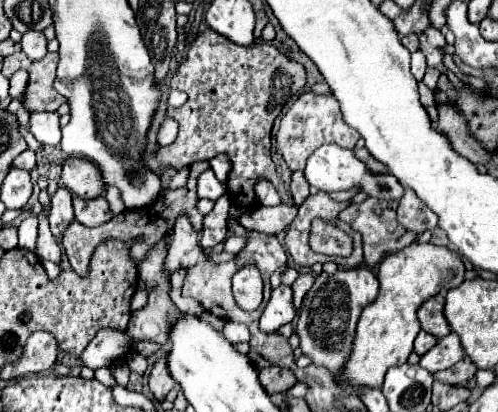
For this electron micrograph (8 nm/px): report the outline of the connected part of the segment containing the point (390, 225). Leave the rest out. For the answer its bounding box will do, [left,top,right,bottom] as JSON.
[338,197,416,267]

